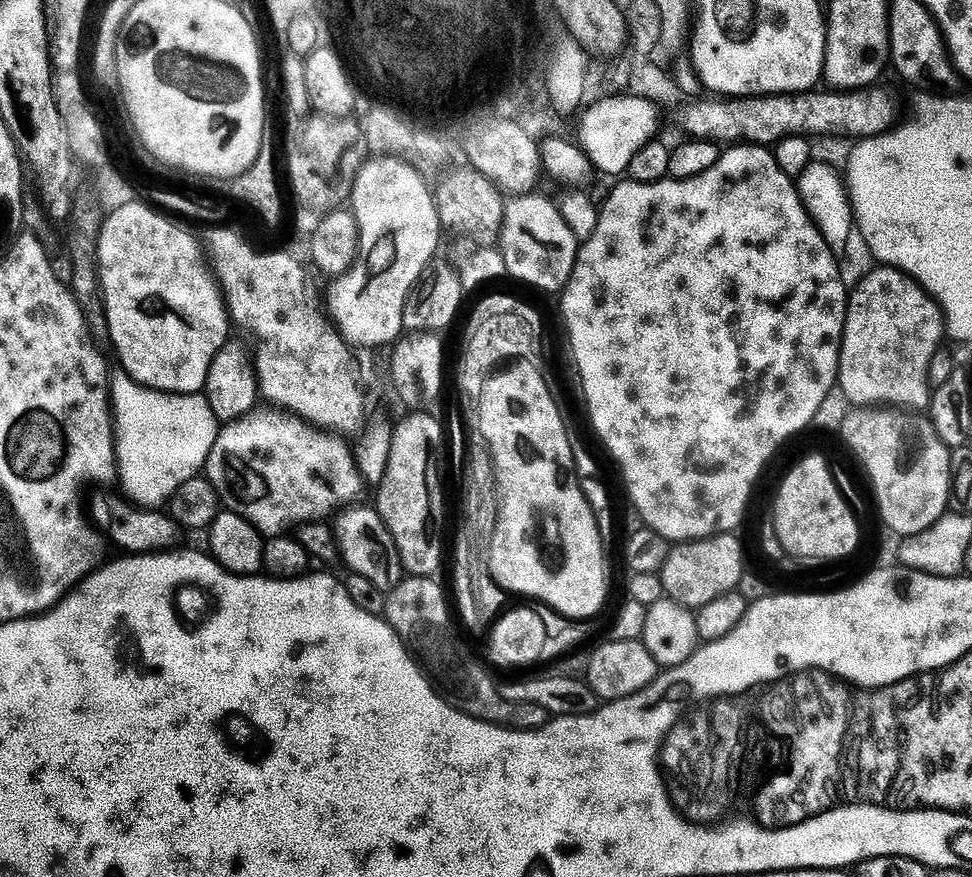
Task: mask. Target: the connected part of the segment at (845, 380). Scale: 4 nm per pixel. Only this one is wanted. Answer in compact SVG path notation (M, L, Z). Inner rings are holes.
M876 266L873 272L868 272L860 280L857 288L851 289L848 297L848 313L844 323L844 340L840 343L840 375L838 377L839 391L844 391L846 399L852 403L852 406L903 406L908 410L924 410L930 404L930 385L928 382L928 371L930 362L936 352L941 351L940 344L946 340L946 325L944 323L944 313L940 311L939 304L928 295L928 291L921 284L916 283L912 277L904 272L899 272L896 268L887 266Z

